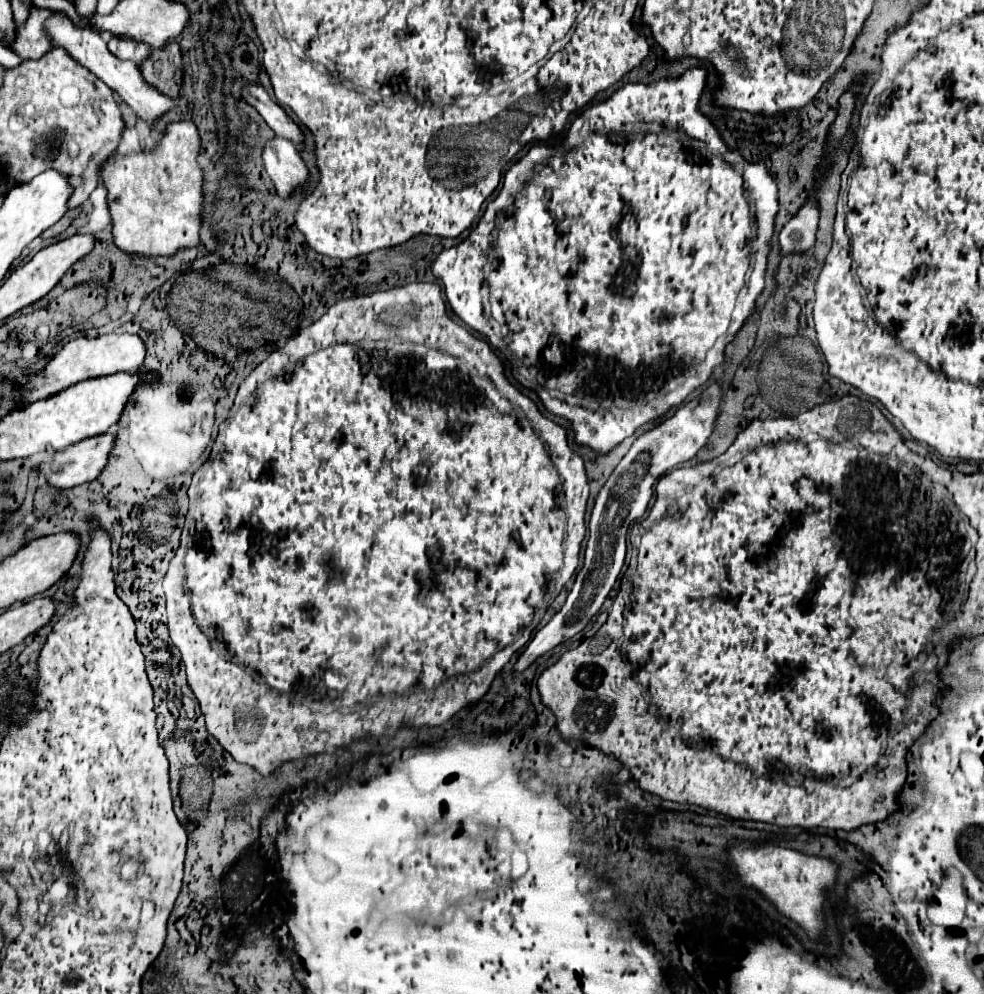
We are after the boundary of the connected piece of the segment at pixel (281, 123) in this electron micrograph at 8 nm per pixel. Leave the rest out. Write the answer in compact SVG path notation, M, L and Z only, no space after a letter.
M251 84L247 88L241 88L241 96L243 100L253 106L261 118L267 122L267 126L277 134L277 136L283 136L283 138L289 138L295 146L301 146L301 140L303 140L303 132L299 128L299 124L295 120L291 120L285 110L273 102L267 92L259 92L263 90L263 86L259 84Z

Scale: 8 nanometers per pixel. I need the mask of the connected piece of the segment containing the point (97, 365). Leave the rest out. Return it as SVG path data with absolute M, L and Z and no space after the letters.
M105 334L99 338L75 338L69 340L47 364L45 368L37 370L29 376L19 376L13 380L13 386L19 394L21 404L33 404L37 400L51 398L61 390L77 384L81 380L97 378L97 376L111 376L117 372L131 374L139 368L145 358L145 344L137 334Z

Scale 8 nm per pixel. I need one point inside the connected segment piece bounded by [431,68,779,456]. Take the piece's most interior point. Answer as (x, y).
(625, 251)

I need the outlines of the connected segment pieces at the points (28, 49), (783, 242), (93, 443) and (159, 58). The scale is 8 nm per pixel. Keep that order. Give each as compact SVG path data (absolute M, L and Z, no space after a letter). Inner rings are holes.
M29 8L29 16L23 24L15 26L15 40L11 42L11 50L21 56L21 60L39 60L47 50L51 50L51 42L43 34L43 18L47 18L51 10Z
M809 200L791 222L781 230L779 234L779 246L781 254L793 254L803 252L815 244L815 232L817 232L817 220L819 220L819 208L813 200Z
M101 434L95 438L81 440L65 450L55 452L49 462L39 464L39 472L47 484L59 490L73 488L83 482L91 482L99 476L107 464L109 450L113 448L113 434Z
M169 40L163 48L153 50L141 64L139 64L143 80L159 90L161 94L179 100L183 64L181 64L181 50L175 40Z

